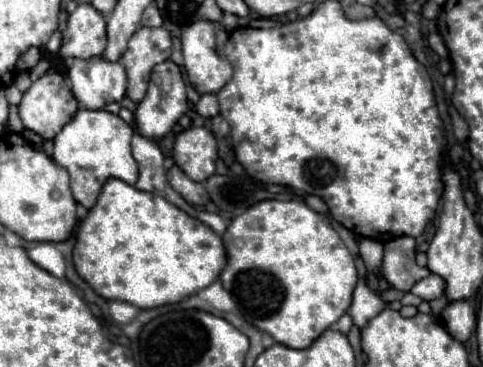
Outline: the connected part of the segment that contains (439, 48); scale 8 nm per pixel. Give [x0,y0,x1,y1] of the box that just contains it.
[429,33,448,58]

